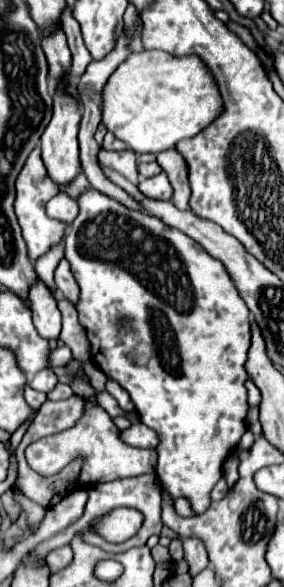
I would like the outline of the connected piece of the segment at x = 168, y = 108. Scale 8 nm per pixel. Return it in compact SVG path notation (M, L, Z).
M164 50L134 52L126 62L122 62L122 66L118 66L118 70L110 76L110 82L106 82L102 102L102 122L106 124L106 128L138 154L142 152L158 154L170 150L180 140L200 134L222 112L224 112L224 100L218 82L212 70L208 70L208 66L200 60L200 56L196 54L174 56Z

